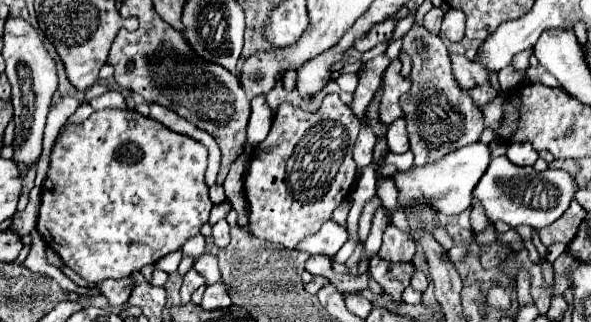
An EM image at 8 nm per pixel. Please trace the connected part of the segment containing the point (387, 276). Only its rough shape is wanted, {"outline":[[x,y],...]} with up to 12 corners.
{"outline":[[375,255],[369,275],[393,303],[403,301],[413,263],[387,263]]}

